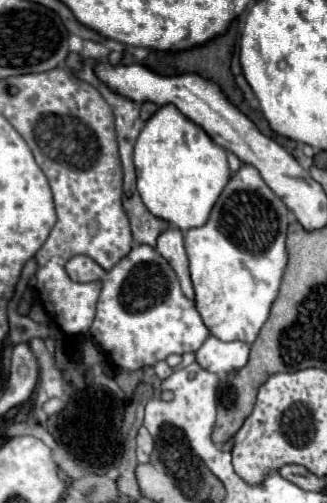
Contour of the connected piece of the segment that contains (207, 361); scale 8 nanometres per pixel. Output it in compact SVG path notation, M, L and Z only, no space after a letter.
M207 337L205 343L195 351L197 363L211 373L229 373L241 369L249 359L249 345L241 341L219 341L217 337Z

